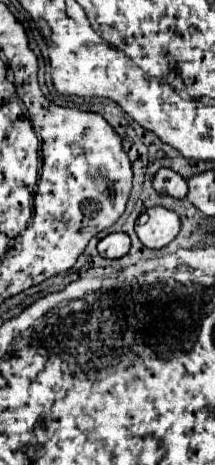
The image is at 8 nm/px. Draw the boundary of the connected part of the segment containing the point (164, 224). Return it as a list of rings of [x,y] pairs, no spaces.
[[[151,207],[135,223],[137,237],[149,249],[161,249],[179,233],[179,217],[165,207]]]

